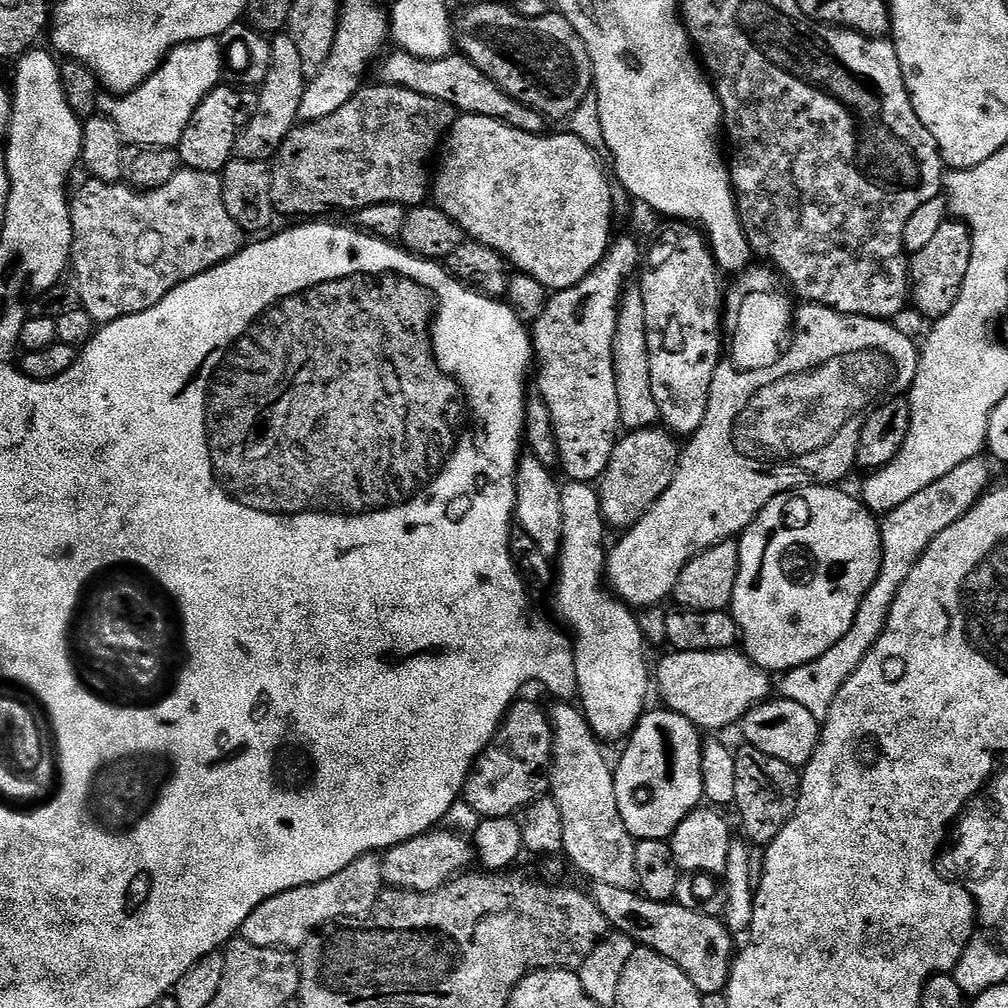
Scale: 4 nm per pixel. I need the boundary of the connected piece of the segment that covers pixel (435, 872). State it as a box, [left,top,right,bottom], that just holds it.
[380,830,474,892]

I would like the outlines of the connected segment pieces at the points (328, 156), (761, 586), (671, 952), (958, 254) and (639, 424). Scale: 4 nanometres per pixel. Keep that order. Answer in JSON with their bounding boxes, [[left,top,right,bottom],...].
[[270,84,458,218],[730,484,880,674],[590,883,734,996],[908,218,972,322],[614,286,660,429]]

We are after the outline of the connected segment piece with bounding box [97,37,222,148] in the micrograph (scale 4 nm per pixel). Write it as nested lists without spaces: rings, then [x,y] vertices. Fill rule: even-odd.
[[[215,38],[200,39],[194,43],[180,44],[169,52],[167,58],[140,87],[134,91],[123,93],[116,97],[104,92],[98,100],[97,113],[108,116],[114,122],[125,145],[142,145],[145,148],[171,148],[177,147],[193,117],[194,110],[208,96],[210,90],[219,87],[222,76],[222,58],[220,56],[221,43]]]

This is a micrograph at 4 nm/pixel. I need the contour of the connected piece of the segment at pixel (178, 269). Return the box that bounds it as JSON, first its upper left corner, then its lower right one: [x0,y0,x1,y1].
[70,167,246,326]

